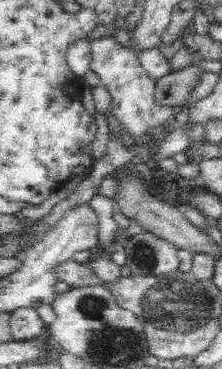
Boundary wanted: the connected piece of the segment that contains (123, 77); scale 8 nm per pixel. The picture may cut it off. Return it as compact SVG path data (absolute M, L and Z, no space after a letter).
M105 36L98 40L91 40L91 71L97 73L101 83L105 85L112 98L111 114L119 121L121 130L125 135L139 139L149 135L162 123L175 118L175 106L163 106L156 101L157 79L147 75L141 67L141 61L136 52L122 46L112 36Z

